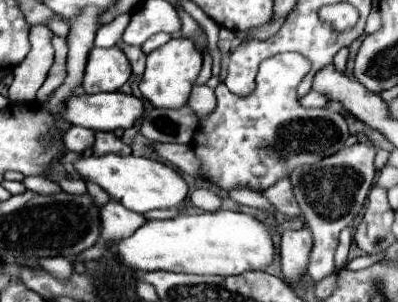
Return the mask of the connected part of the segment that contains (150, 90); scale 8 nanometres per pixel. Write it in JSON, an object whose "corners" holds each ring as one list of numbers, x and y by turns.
{"corners":[[172,38,170,42,166,42,164,46,148,54,146,70,140,80,140,92,144,100,148,100,154,108,178,110,188,104,190,92,200,74,200,68,202,68,202,54,194,46,194,42,184,40,184,38]]}

